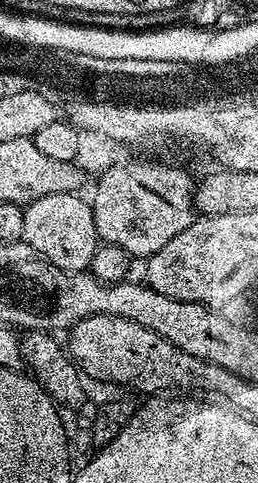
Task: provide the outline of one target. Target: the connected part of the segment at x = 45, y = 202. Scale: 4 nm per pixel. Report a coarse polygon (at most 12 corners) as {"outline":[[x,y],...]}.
{"outline":[[78,193],[25,204],[22,239],[56,269],[86,271],[100,246]]}

